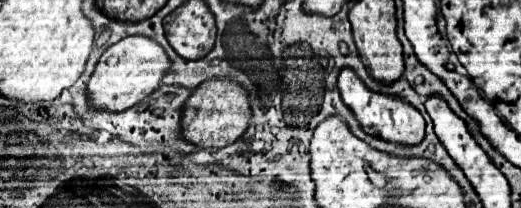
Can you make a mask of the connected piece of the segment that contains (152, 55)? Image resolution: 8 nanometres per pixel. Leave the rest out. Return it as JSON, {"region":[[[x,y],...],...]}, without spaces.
{"region":[[[127,36],[113,46],[109,46],[99,58],[95,72],[87,84],[87,94],[95,108],[105,108],[111,112],[121,112],[139,104],[153,90],[161,86],[163,76],[171,68],[171,60],[165,50],[149,36]]]}

